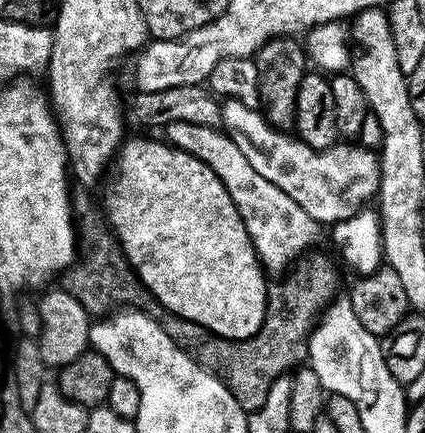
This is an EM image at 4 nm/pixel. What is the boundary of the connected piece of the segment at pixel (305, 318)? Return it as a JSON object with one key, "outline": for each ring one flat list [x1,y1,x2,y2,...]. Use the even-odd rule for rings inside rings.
{"outline":[[76,190,71,193,72,197,72,214,78,218,78,259,73,263,72,267,65,270,59,277,58,284,61,289,69,294,83,306,86,311,93,317,100,318,105,314,111,313,113,310,123,309,125,306,131,306,136,310,143,310,148,315,154,317,162,326,162,330,166,330,166,334,170,334,172,341,177,344,190,359,198,362,207,372,212,372,221,380,222,383,230,390,230,394,234,394,234,398,238,402,238,406,242,406,247,413,258,410,258,406,262,406,262,402,266,402,266,394,270,390,270,386,278,377,291,373,293,370,301,367,308,358,308,338,312,334,312,329,318,323,320,311,327,309,331,305,336,292,336,272,335,264,328,256,323,256,320,250,312,250,295,261,294,267,283,278,271,285,268,289,268,309,264,315,264,324,258,330,258,334,254,334,248,340,227,340,218,334,214,334,210,330,206,330,202,326,198,326,198,322,187,320,181,316,175,316,169,312,167,308,163,308,154,296,151,296,148,289,140,283,136,272,128,265,128,259,124,257,124,249,121,248,116,240,116,235,112,233,108,227,105,217,101,215,92,205,92,200,87,196,87,191]]}

